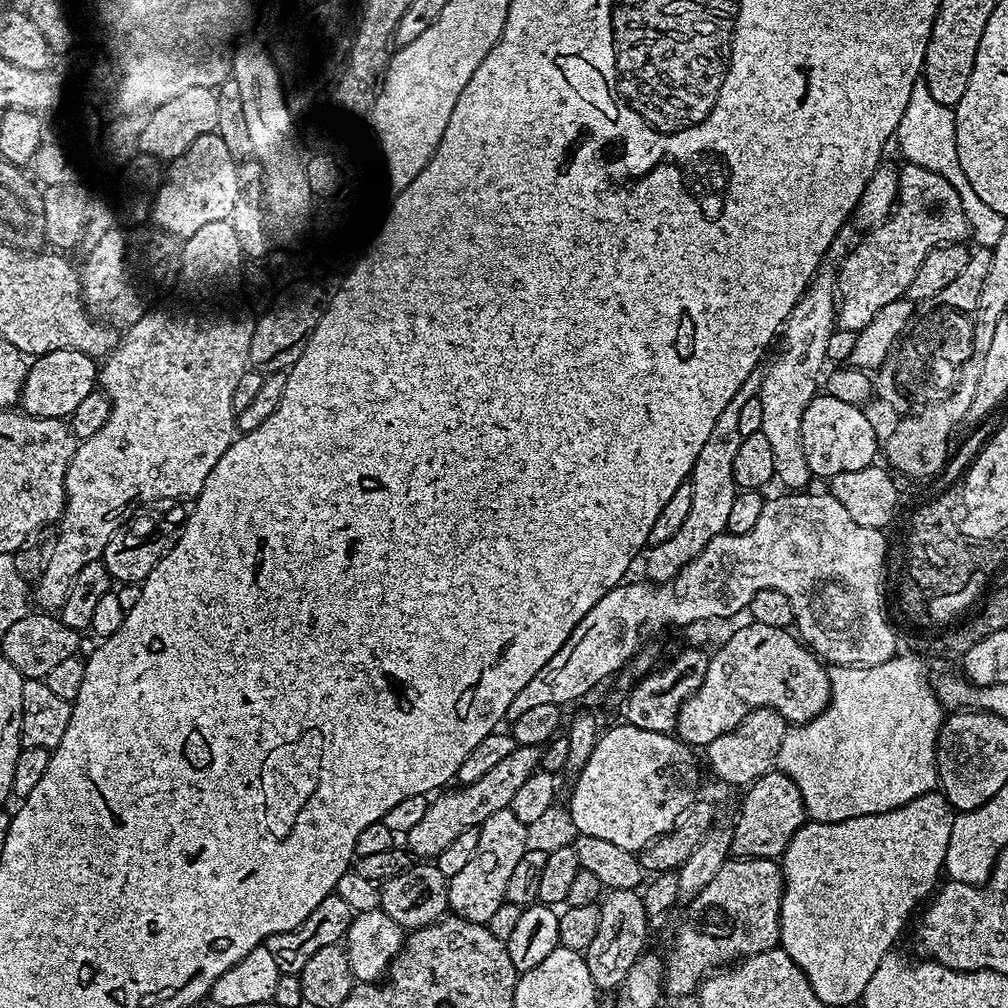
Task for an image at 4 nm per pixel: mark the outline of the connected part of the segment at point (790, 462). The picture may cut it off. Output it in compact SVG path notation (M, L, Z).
M821 270L812 277L811 284L800 295L800 301L794 306L794 310L788 316L782 329L784 345L780 353L772 360L768 369L763 369L760 377L760 391L758 393L762 402L762 426L760 432L766 434L770 441L770 447L774 449L774 470L776 480L784 483L788 490L804 490L809 487L808 480L813 479L810 466L806 462L806 450L802 446L802 414L806 414L806 406L818 395L816 379L821 376L826 368L826 342L830 342L830 334L838 320L838 280L827 270Z

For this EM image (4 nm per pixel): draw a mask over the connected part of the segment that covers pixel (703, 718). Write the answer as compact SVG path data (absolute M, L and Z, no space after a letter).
M751 622L745 624L745 628L738 629L737 632L734 633L733 636L730 637L729 640L726 641L716 653L714 651L711 653L708 662L708 669L706 670L706 678L702 682L702 686L698 686L696 693L694 693L693 696L691 696L685 702L685 704L682 706L682 710L678 714L674 729L675 735L689 746L697 746L696 744L706 746L710 742L714 742L714 738L718 738L722 734L726 734L730 730L737 728L742 722L742 718L746 718L746 714L750 714L753 710L755 710L755 708L770 707L778 714L782 714L785 720L788 721L789 725L796 726L796 724L800 724L799 726L804 726L824 713L825 708L828 707L832 699L833 690L830 686L830 678L828 677L829 669L825 667L820 657L812 651L811 647L805 646L803 643L801 643L801 641L797 639L797 637L793 635L789 629L775 628L774 626L762 626L761 624L754 624Z

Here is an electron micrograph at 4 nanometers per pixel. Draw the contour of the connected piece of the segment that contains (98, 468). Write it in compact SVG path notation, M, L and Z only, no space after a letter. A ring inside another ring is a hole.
M228 220L210 222L206 226L202 226L202 230L190 234L190 238L183 241L182 247L184 249L180 252L180 264L178 260L180 285L176 288L176 300L170 301L165 308L153 307L145 312L142 318L138 318L138 322L127 325L125 332L128 333L125 336L123 333L119 337L116 347L99 365L98 384L104 395L108 397L112 409L110 418L106 418L106 426L102 426L102 430L98 430L98 434L94 434L94 438L86 438L77 443L74 458L68 463L64 483L64 515L58 521L60 533L57 534L56 541L52 544L52 553L47 553L41 576L34 583L35 607L49 614L59 613L61 606L70 595L70 586L74 586L74 578L78 578L78 570L82 570L82 566L103 557L110 538L114 538L114 534L133 512L161 502L180 502L188 498L184 496L189 496L189 498L199 496L210 470L214 470L214 466L218 466L218 458L222 458L222 454L226 454L226 450L233 442L237 414L234 410L234 389L238 386L238 378L242 378L242 374L249 371L250 368L248 355L254 325L253 317L248 317L248 312L244 309L245 297L242 295L242 265L245 263L246 257L238 246L234 226L230 226Z

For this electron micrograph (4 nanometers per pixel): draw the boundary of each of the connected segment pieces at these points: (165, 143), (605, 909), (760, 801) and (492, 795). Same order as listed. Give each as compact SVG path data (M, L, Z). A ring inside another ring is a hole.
M194 86L194 90L186 90L170 102L162 102L162 106L147 113L142 126L140 152L152 157L157 162L171 162L177 160L182 153L190 150L190 145L202 138L202 134L210 134L218 126L218 98L215 88Z
M637 889L611 890L599 901L601 921L594 942L582 953L586 966L594 978L594 986L601 993L619 989L624 983L630 966L644 955L648 940L650 917L644 905L643 895ZM608 896L608 897L607 897Z
M770 770L747 785L740 817L732 830L732 856L745 860L776 860L783 857L790 838L804 823L806 813L798 786L782 771Z
M519 745L514 750L514 754L502 758L502 762L498 762L498 766L494 766L494 770L490 770L490 774L482 774L482 778L478 778L478 782L457 787L457 792L445 791L440 794L445 794L445 796L437 795L435 797L437 800L433 799L429 803L422 822L418 822L418 826L414 826L414 830L407 832L406 848L408 852L416 858L440 856L442 850L446 850L446 846L450 846L450 842L454 842L454 838L458 838L458 834L462 834L462 830L479 828L486 822L486 818L490 818L490 814L498 814L498 810L511 808L514 794L518 794L522 785L540 768L541 753L541 746Z

